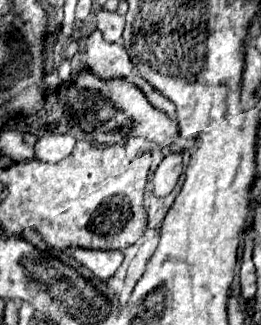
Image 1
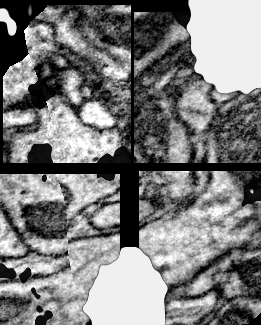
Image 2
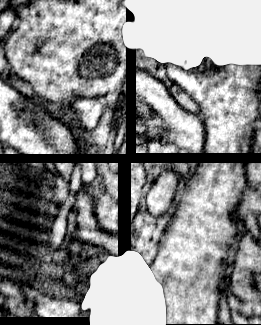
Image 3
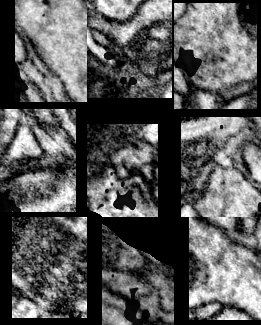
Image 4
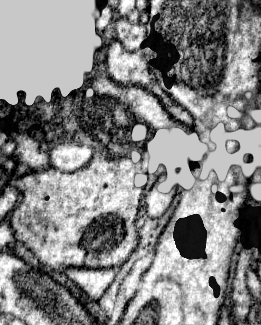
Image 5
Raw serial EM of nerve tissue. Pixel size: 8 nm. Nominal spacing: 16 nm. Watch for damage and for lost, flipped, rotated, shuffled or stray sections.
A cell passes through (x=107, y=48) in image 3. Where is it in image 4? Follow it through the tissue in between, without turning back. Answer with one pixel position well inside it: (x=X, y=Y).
(x=233, y=21)

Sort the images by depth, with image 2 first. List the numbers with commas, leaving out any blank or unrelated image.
2, 1, 5, 4, 3

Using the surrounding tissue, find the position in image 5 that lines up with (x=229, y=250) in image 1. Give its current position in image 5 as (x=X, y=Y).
(x=222, y=271)

